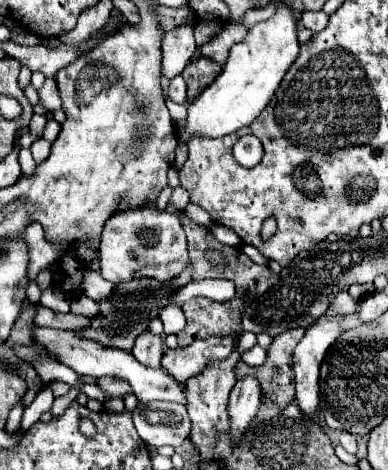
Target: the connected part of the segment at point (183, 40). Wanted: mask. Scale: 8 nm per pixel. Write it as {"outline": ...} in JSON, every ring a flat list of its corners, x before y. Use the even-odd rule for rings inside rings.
{"outline":[[191,24,165,32,163,36,163,76,171,80,173,76,181,74,187,62,193,58,195,48,197,46,195,46]]}

